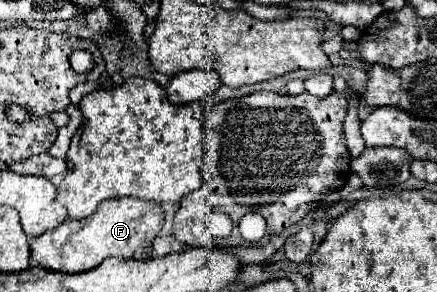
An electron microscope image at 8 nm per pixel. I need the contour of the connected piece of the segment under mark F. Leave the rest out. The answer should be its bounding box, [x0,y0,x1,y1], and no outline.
[30,198,162,272]

